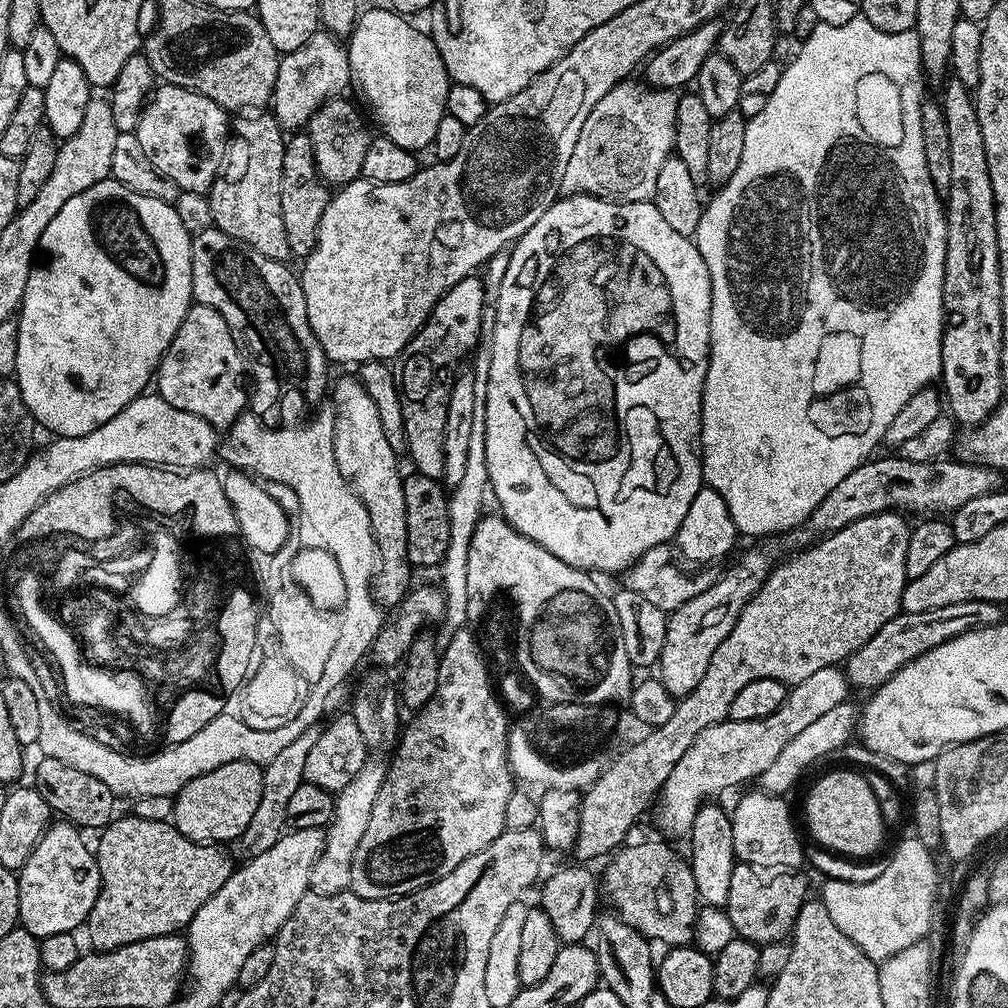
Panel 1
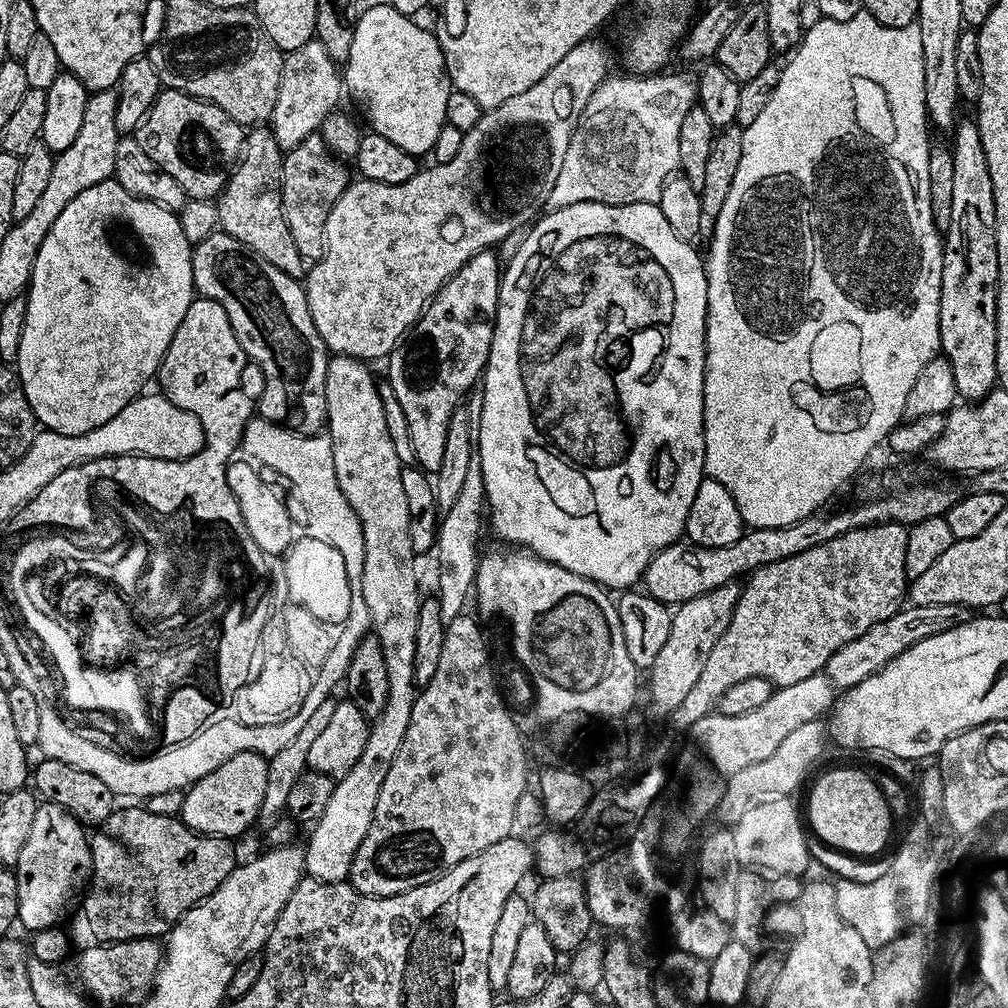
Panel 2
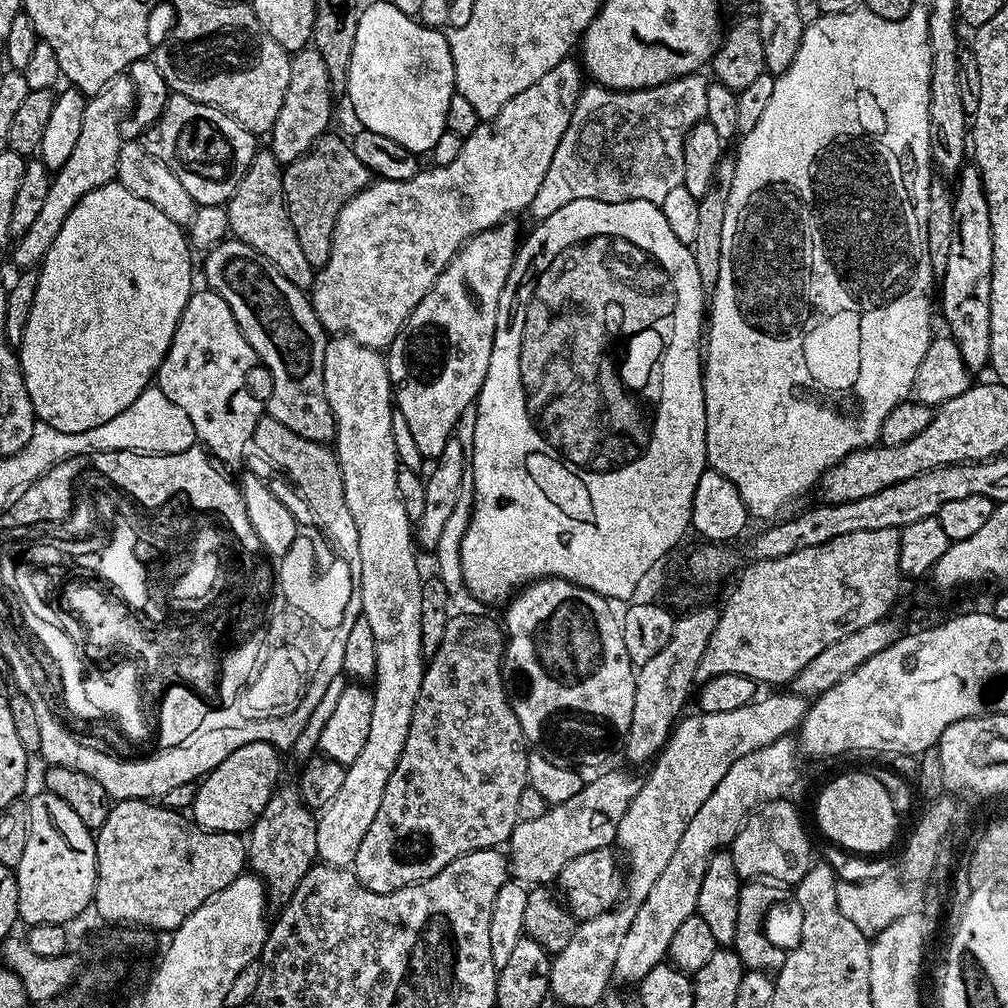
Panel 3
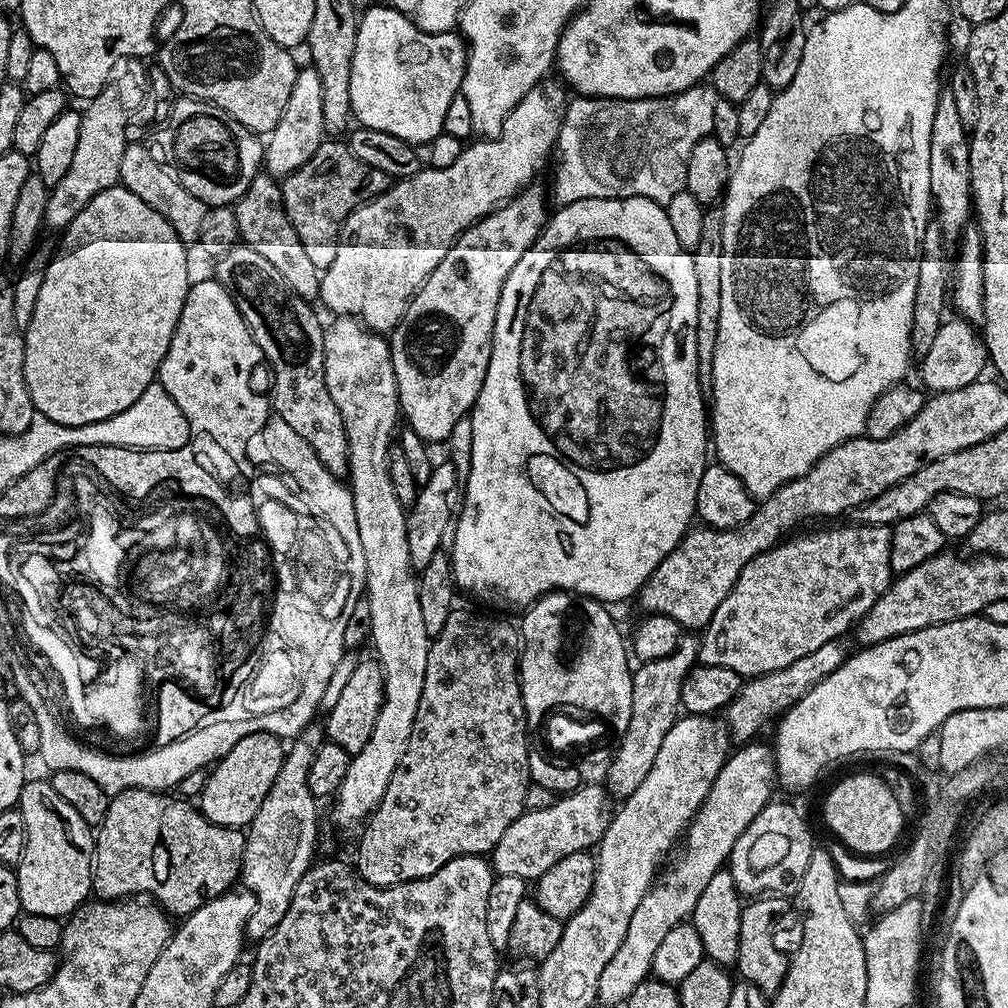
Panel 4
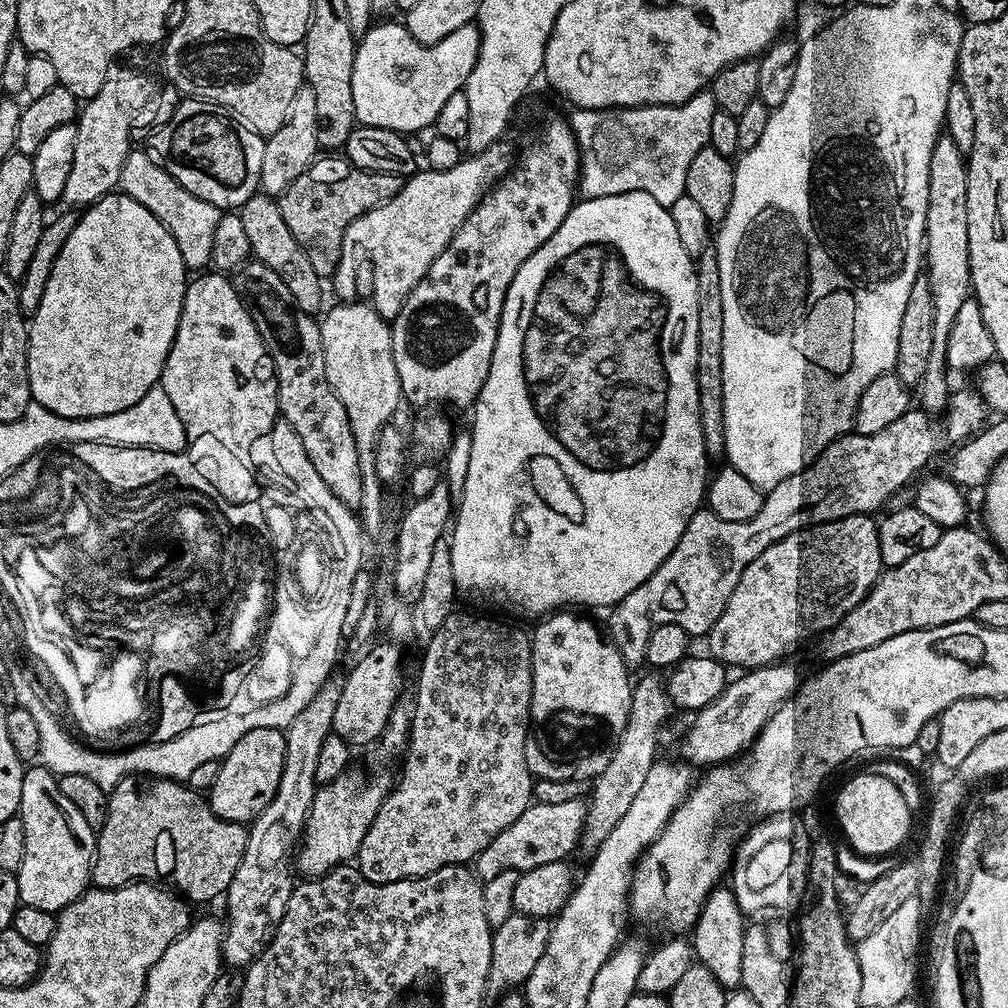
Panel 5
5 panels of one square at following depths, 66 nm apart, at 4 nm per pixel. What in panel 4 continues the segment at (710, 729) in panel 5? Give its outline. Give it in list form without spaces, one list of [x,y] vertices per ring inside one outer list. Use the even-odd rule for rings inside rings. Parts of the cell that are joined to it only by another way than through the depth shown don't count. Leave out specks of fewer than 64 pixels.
[[[831,640],[826,642],[826,646],[818,646],[818,650],[814,650],[814,654],[806,654],[806,658],[798,658],[798,662],[794,662],[782,670],[774,670],[765,676],[745,679],[740,685],[739,694],[729,702],[728,707],[722,713],[723,723],[726,725],[731,739],[733,741],[740,740],[736,742],[748,742],[759,737],[756,735],[759,734],[760,727],[771,716],[776,718],[787,712],[811,688],[818,686],[818,682],[822,682],[822,678],[834,674],[834,670],[838,670],[838,666],[842,666],[842,662],[850,655],[849,649],[844,649],[842,645],[840,640]]]

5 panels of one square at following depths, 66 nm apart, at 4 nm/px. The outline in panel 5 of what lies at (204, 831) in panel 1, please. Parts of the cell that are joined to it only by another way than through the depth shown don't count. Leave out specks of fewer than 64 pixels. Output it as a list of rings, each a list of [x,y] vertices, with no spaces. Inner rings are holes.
[[[255,728],[250,734],[234,742],[234,750],[225,754],[220,761],[218,778],[207,793],[206,799],[212,805],[214,814],[224,820],[251,822],[274,798],[278,782],[282,778],[282,766],[286,762],[286,738],[278,728]]]

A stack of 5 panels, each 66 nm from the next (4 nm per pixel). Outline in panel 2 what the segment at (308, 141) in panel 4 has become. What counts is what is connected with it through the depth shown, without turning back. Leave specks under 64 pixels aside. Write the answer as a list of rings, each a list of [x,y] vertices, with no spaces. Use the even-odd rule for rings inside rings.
[[[314,38],[306,42],[306,46],[298,46],[298,50],[287,53],[282,66],[278,102],[274,102],[270,121],[274,142],[278,142],[283,152],[289,152],[298,146],[298,142],[317,135],[324,119],[337,111],[340,91],[343,93],[345,88],[337,61],[330,58],[320,40]]]

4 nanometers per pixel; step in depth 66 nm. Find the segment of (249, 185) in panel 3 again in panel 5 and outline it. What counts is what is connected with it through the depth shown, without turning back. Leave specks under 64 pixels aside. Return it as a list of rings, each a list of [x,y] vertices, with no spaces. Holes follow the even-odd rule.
[[[257,194],[251,196],[240,207],[238,214],[242,218],[246,236],[250,238],[252,256],[266,266],[270,266],[270,270],[274,270],[274,274],[278,274],[278,278],[282,278],[282,282],[286,282],[286,290],[290,290],[290,294],[294,294],[294,302],[298,302],[298,306],[303,312],[316,314],[318,311],[317,313],[319,313],[325,307],[325,281],[318,274],[318,270],[314,270],[310,258],[306,258],[306,250],[302,250],[302,246],[298,246],[298,238],[294,238],[294,234],[290,234],[290,226],[286,226],[286,218],[282,218],[279,203],[273,197]]]

